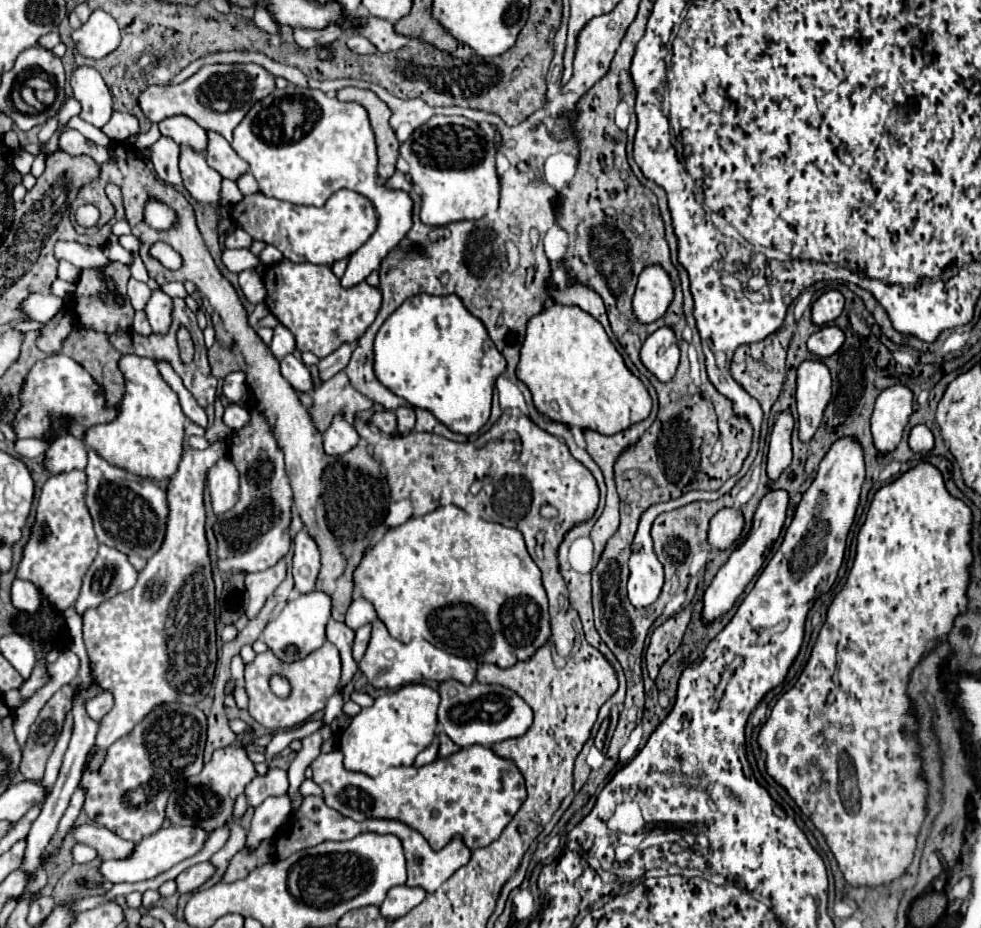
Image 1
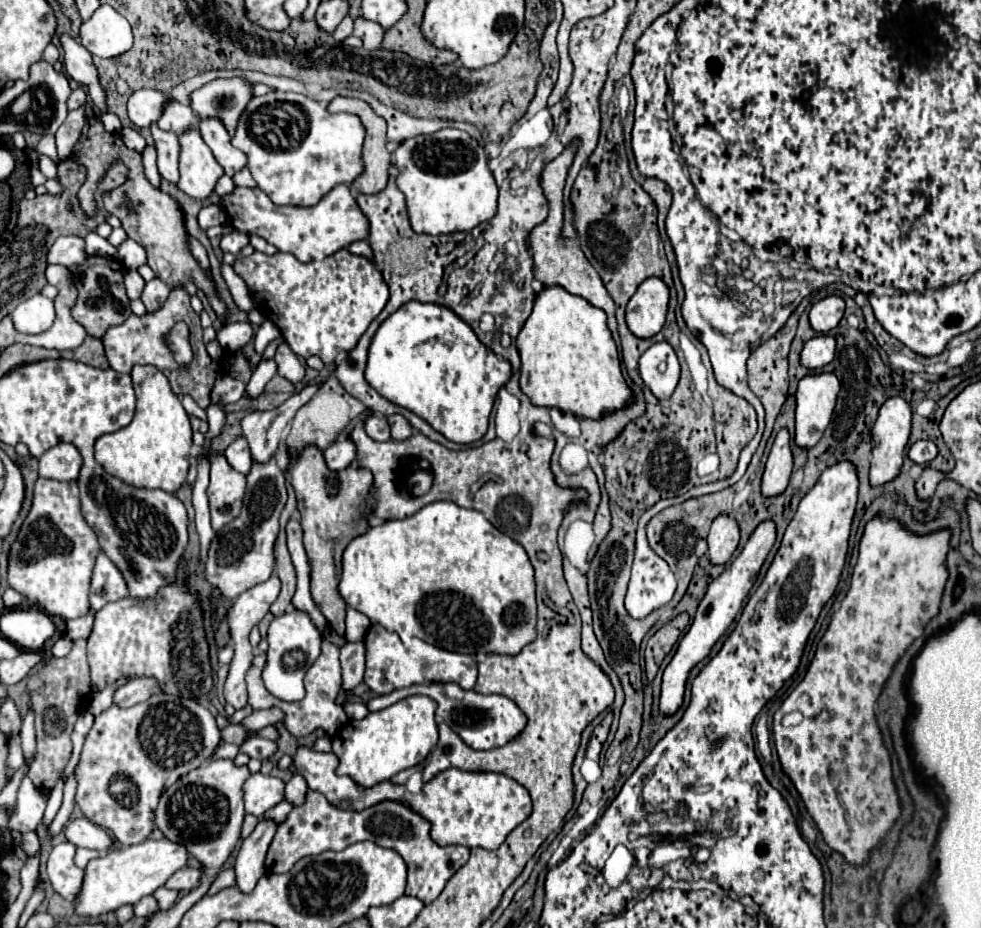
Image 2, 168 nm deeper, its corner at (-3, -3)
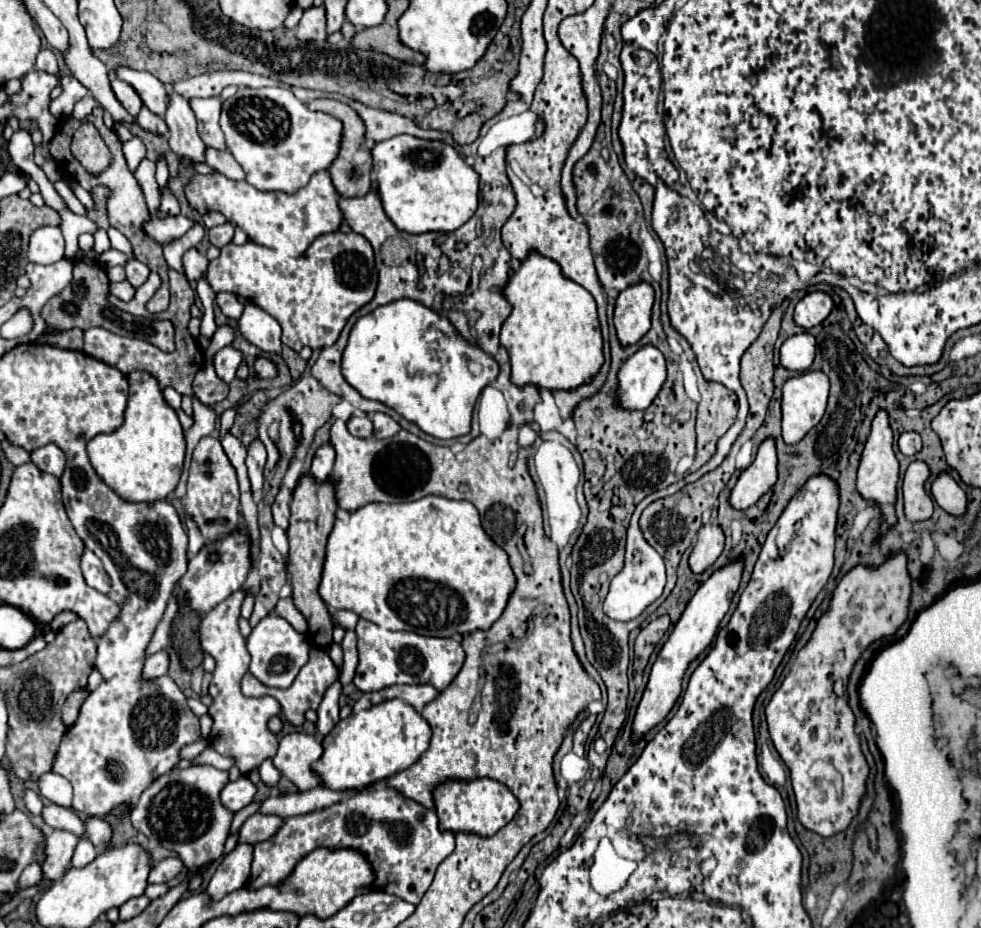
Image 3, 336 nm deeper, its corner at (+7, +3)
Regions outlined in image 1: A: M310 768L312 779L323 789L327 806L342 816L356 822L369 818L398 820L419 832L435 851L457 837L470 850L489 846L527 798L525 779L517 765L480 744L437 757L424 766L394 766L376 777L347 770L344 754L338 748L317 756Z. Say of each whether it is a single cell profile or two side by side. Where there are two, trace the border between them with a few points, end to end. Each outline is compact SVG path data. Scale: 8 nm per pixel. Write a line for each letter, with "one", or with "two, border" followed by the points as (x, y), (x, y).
A: one

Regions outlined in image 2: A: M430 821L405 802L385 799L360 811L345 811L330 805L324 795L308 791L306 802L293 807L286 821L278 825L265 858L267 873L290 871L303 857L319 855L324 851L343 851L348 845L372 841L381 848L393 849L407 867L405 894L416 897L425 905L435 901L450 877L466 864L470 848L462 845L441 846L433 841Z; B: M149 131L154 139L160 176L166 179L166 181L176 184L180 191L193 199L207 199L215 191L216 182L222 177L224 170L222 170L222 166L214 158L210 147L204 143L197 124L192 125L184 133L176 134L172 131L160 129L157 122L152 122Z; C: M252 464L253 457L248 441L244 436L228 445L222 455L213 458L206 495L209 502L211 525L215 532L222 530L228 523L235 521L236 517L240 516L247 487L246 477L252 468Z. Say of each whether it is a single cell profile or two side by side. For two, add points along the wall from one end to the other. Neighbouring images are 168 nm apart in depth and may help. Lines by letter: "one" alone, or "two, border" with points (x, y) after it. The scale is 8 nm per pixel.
A: one
B: two, border (177, 134), (180, 149), (176, 183)
C: two, border (223, 453), (225, 459), (232, 467), (247, 475)

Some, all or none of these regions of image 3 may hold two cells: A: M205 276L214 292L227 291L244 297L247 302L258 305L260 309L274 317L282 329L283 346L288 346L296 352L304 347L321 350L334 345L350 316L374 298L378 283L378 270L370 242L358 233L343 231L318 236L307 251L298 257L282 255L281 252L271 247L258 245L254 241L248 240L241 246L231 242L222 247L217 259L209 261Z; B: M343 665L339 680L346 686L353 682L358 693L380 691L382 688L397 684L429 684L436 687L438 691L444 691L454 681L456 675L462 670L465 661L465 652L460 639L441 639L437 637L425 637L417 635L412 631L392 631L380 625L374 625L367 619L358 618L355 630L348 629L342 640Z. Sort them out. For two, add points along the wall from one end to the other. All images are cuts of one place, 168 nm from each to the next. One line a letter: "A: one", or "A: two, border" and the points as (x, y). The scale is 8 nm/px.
A: one
B: two, border (355, 630), (358, 660), (352, 678), (353, 681)

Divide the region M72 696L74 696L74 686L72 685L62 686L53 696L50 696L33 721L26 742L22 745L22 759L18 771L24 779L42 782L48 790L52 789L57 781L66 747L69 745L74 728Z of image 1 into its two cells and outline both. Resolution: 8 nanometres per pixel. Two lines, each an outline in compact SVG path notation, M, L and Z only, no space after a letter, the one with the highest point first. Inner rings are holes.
M65 685L50 696L30 727L22 745L22 759L18 771L24 779L42 782L46 764L61 733L67 712L72 711L74 686Z
M69 711L67 712L67 715L65 715L64 723L62 723L61 733L58 735L56 746L53 749L51 757L48 759L45 774L42 778L43 786L46 786L48 790L52 789L55 781L57 781L59 770L63 763L64 754L66 752L66 747L69 745L73 728L74 718L72 711Z

